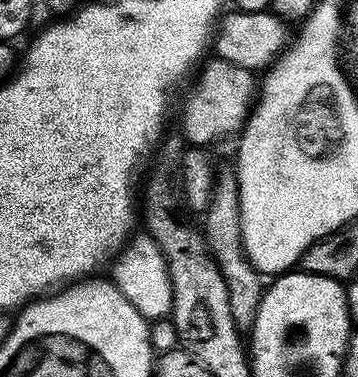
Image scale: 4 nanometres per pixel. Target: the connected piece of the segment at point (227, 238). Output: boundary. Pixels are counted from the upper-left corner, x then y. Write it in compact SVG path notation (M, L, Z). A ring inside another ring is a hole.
M217 171L216 189L212 192L212 202L208 211L202 216L202 231L208 250L216 260L218 270L226 282L226 290L230 294L230 314L234 314L234 322L241 330L251 329L256 320L258 306L264 299L265 281L262 274L248 260L244 253L242 238L242 214L240 213L240 182L235 171Z

